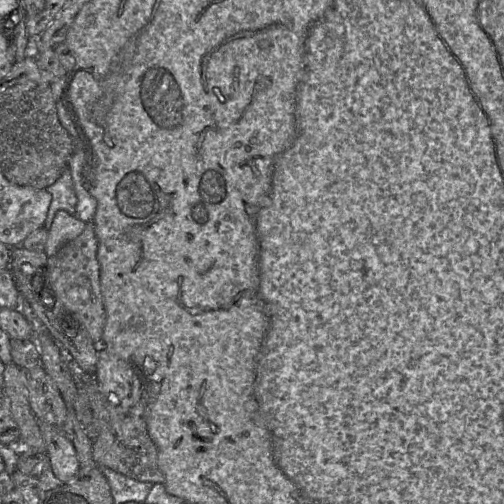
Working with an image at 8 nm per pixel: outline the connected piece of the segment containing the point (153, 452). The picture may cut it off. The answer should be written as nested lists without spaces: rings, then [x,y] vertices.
[[[81,373],[86,382],[87,398],[94,418],[99,424],[99,432],[92,440],[93,460],[97,466],[106,466],[122,475],[141,482],[164,483],[164,474],[158,465],[158,450],[149,435],[146,423],[146,385],[141,400],[130,409],[110,407],[98,389],[94,375]]]

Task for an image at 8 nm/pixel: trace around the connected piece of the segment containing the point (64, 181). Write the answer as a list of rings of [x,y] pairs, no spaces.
[[[69,168],[46,190],[51,194],[52,200],[43,228],[49,230],[59,210],[64,210],[72,216],[76,213],[77,196]]]

